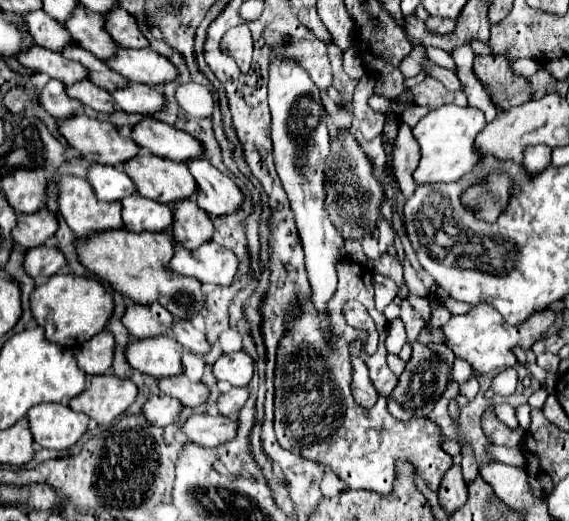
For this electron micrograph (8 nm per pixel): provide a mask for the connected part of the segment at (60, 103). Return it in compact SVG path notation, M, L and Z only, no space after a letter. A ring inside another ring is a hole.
M55 79L39 91L39 105L59 121L75 115L83 107L79 105L79 101L71 101L71 97L67 97L65 93L65 85Z

